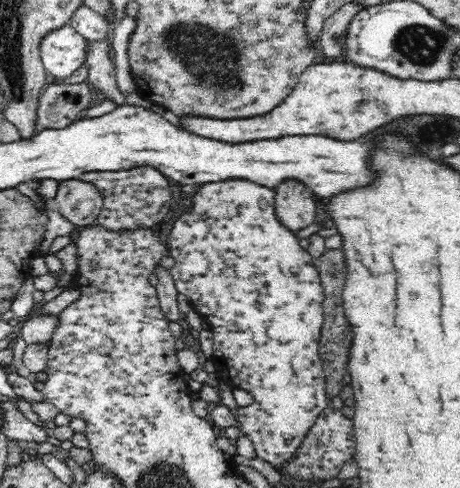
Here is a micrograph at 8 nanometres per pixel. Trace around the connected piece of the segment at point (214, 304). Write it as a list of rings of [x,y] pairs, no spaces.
[[[227,179],[213,183],[203,183],[195,191],[191,209],[175,220],[171,233],[167,237],[167,243],[170,247],[170,256],[175,259],[175,265],[169,269],[173,276],[176,291],[185,295],[192,307],[208,324],[213,333],[212,357],[211,360],[217,369],[216,376],[220,377],[231,387],[241,388],[248,391],[254,399],[254,403],[239,407],[235,412],[237,426],[242,435],[248,436],[253,442],[257,457],[268,461],[273,466],[282,466],[293,459],[297,449],[301,447],[307,431],[313,427],[313,423],[318,415],[330,404],[330,399],[326,393],[326,381],[324,369],[319,355],[319,339],[322,325],[324,323],[323,301],[324,294],[322,283],[320,282],[319,271],[316,268],[317,261],[309,255],[309,252],[299,246],[299,238],[293,231],[287,229],[275,215],[274,197],[276,192],[262,185],[255,184],[248,179]]]

